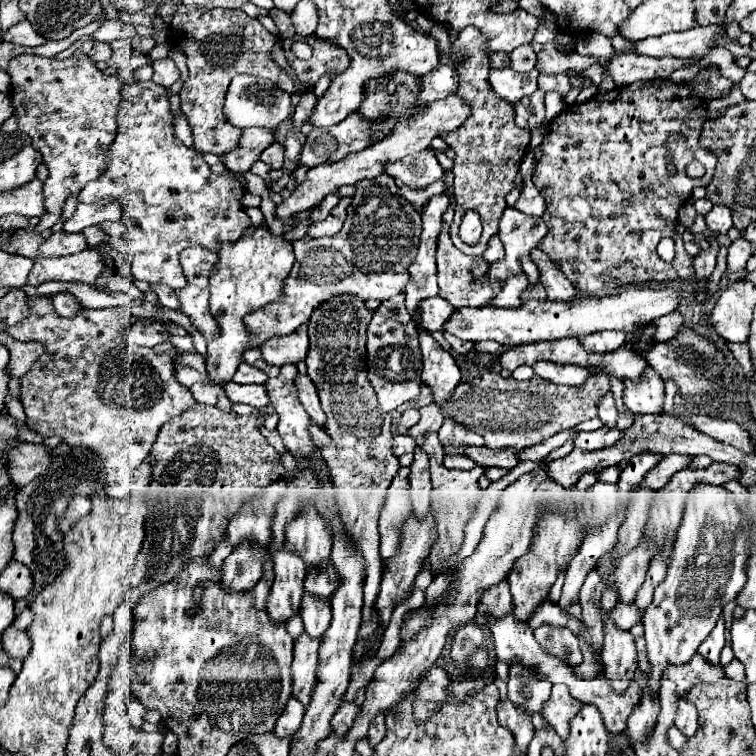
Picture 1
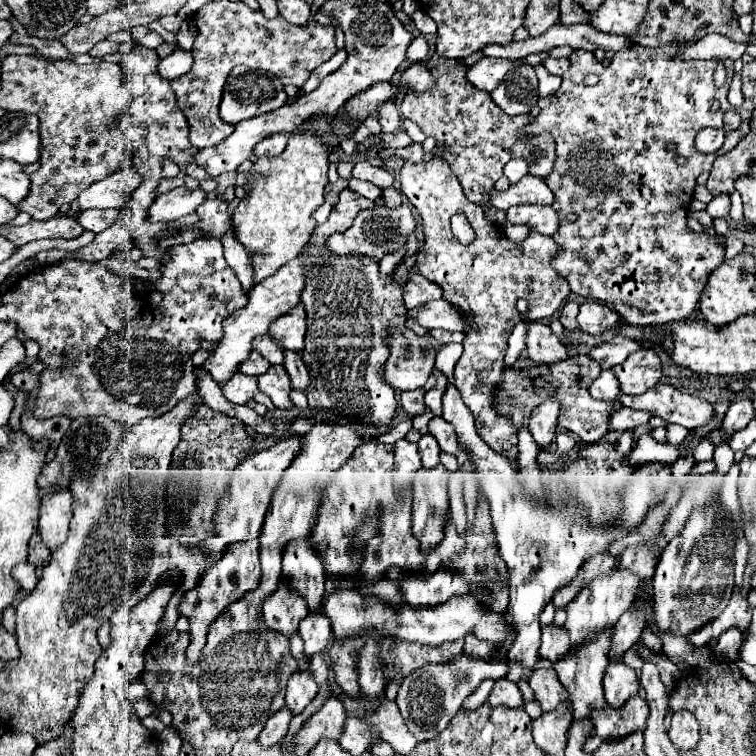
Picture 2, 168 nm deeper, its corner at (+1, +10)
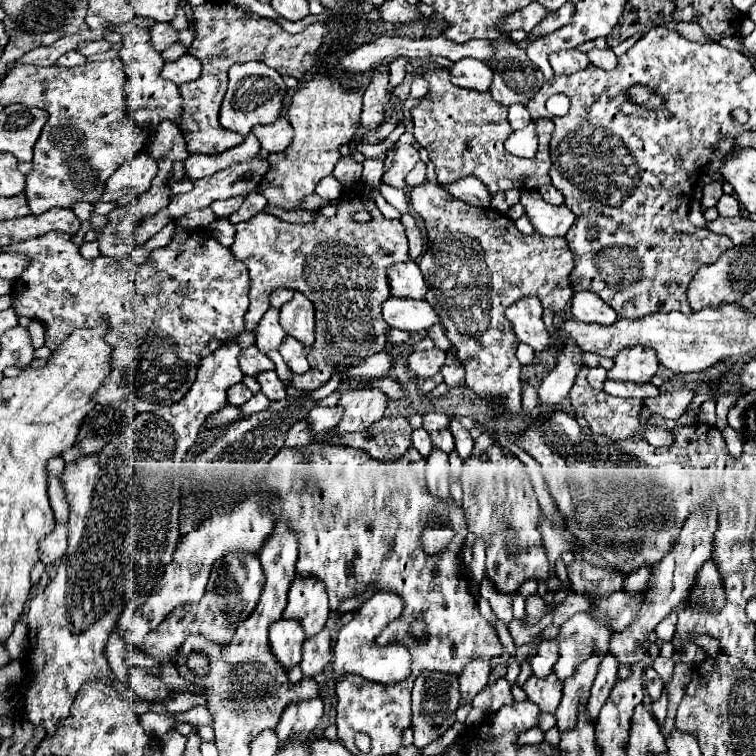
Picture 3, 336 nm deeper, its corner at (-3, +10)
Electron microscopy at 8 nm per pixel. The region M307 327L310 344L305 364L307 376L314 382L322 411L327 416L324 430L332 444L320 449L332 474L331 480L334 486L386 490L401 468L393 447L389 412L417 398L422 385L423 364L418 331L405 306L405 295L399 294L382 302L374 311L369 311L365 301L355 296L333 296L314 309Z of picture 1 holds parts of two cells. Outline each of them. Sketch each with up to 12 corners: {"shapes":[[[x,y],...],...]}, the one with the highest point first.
{"shapes":[[[399,294],[373,311],[367,377],[382,412],[417,398],[418,331]],[[333,296],[307,322],[334,486],[400,470],[367,377],[373,311]]]}

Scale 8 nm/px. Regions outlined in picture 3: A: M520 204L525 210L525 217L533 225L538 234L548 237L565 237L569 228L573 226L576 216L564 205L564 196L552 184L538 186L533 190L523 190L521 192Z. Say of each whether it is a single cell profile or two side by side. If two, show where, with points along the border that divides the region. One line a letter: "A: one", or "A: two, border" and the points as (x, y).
A: two, border (536, 188), (536, 191), (549, 203), (563, 205)

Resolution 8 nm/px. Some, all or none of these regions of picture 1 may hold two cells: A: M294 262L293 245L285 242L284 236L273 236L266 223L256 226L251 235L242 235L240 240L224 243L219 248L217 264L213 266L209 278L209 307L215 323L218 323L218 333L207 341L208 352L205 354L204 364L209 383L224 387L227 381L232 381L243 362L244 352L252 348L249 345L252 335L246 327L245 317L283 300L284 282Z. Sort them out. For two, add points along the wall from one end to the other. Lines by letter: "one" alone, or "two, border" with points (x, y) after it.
A: one

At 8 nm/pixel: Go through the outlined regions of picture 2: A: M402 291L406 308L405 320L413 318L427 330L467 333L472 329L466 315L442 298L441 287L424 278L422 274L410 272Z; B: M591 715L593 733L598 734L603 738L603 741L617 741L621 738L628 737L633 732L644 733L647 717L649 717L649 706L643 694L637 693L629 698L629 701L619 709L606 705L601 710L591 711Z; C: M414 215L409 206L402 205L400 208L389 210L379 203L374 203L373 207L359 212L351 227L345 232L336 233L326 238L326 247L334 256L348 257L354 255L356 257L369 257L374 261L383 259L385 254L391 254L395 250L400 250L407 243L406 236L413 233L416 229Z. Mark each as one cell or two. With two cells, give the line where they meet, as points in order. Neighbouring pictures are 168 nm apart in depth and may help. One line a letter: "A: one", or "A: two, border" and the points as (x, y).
A: two, border (441, 297), (426, 301), (415, 308), (406, 309)
B: one
C: one

